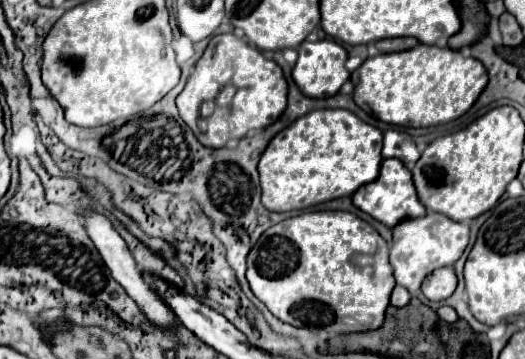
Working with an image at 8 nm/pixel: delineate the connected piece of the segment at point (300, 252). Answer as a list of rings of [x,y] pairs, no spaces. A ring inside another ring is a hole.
[[[349,211],[303,213],[269,227],[249,251],[247,281],[253,295],[265,303],[277,319],[293,327],[323,327],[331,335],[379,329],[389,305],[389,295],[395,287],[385,239],[367,221]],[[359,253],[373,257],[373,265],[355,265],[353,257]]]

